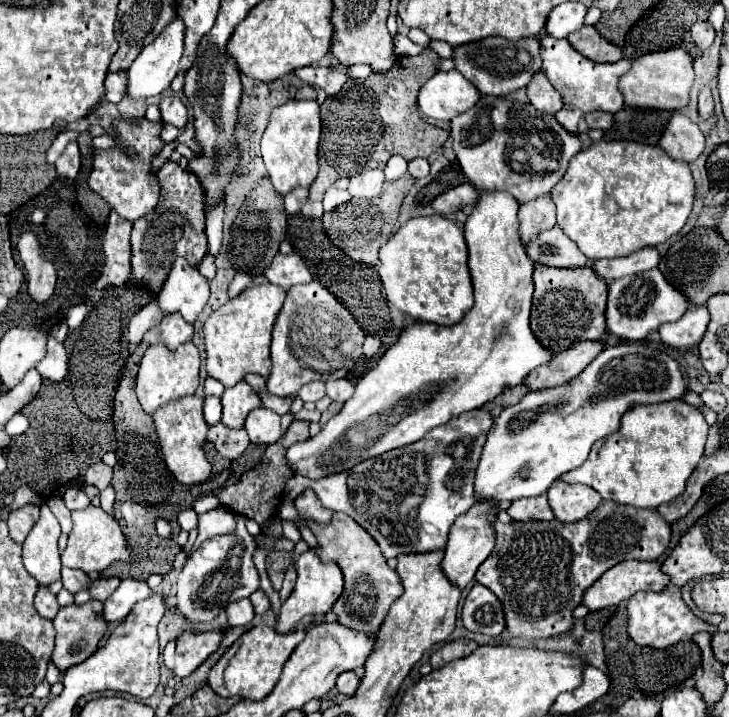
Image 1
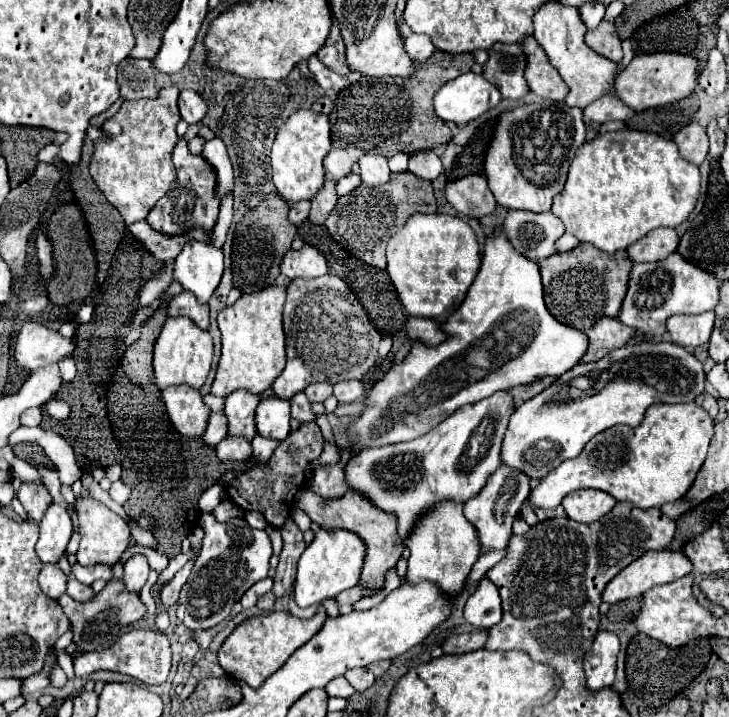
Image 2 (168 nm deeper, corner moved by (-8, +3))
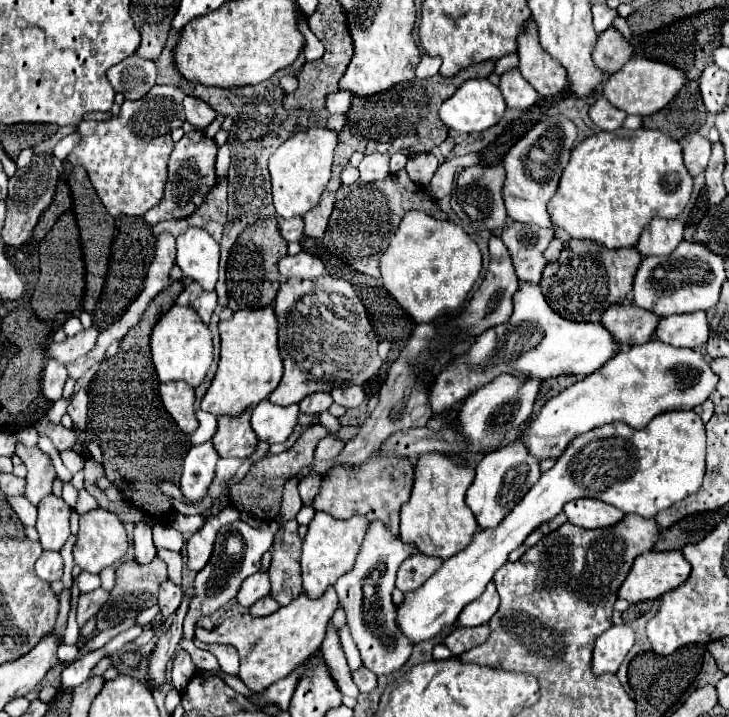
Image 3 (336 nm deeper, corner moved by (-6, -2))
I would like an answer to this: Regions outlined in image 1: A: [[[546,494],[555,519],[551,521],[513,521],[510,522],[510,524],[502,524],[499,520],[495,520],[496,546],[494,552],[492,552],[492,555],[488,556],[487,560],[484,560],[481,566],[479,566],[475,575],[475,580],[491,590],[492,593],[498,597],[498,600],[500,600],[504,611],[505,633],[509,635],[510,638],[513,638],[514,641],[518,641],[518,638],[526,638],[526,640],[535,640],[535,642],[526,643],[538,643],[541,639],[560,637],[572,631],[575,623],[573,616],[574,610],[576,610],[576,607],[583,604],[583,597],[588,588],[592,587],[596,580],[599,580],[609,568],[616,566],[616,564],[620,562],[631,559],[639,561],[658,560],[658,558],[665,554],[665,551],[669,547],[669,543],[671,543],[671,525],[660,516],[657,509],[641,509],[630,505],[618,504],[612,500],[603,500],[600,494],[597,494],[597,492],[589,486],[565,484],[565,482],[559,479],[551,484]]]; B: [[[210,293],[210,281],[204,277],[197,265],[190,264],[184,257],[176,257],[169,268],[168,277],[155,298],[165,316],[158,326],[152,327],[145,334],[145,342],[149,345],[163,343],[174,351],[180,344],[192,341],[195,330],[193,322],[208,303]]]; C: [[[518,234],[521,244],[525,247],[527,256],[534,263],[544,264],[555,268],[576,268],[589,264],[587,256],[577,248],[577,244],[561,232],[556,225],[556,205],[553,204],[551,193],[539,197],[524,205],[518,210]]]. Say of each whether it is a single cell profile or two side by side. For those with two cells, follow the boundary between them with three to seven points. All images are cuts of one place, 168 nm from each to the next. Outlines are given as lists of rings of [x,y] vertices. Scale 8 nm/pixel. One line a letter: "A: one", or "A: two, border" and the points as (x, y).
A: two, border (603, 500), (585, 517), (576, 521), (564, 522), (554, 519)
B: two, border (165, 315), (168, 312), (177, 311), (192, 323)
C: two, border (555, 225), (543, 230), (525, 247)

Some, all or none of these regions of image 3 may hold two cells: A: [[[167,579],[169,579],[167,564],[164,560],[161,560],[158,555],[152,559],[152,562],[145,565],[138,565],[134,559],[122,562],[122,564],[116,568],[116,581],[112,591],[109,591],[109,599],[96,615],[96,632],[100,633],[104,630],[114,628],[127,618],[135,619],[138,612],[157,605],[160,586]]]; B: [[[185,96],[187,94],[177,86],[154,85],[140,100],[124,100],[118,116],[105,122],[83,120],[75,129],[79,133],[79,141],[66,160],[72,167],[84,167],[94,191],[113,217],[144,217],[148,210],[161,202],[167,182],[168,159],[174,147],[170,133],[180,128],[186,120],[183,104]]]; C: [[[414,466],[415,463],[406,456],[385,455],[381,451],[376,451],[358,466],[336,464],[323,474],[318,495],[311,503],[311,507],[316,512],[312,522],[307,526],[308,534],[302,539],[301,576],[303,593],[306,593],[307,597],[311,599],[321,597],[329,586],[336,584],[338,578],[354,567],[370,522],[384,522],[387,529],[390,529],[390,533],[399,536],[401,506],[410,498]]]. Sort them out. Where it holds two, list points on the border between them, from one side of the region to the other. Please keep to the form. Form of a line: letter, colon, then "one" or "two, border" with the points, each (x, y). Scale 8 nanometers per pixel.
A: one
B: one
C: two, border (316, 511), (320, 510), (342, 519), (359, 513), (369, 522)

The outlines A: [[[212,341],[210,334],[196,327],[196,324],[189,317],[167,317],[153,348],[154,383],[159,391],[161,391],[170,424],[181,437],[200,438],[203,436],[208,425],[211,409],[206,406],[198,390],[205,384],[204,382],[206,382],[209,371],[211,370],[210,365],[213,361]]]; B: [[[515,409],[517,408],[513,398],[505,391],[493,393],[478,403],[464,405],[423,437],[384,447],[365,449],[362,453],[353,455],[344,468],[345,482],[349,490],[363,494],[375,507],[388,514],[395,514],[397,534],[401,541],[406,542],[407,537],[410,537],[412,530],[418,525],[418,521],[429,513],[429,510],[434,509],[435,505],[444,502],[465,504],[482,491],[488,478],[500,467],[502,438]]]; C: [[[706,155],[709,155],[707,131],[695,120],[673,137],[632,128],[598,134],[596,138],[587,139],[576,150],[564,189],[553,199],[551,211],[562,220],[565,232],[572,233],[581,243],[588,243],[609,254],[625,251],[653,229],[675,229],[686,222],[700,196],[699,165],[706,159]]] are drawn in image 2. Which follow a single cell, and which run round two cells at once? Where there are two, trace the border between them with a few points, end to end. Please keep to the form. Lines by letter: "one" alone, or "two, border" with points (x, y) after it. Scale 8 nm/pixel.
A: two, border (197, 390), (190, 385), (182, 383), (169, 386), (161, 392)
B: one
C: two, border (672, 137), (671, 139), (677, 147), (678, 153), (686, 160), (698, 166)

